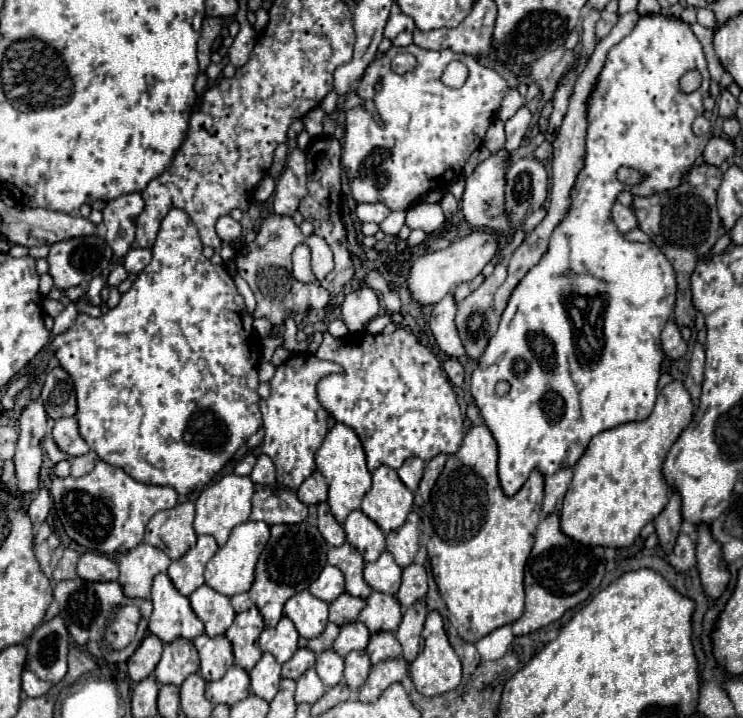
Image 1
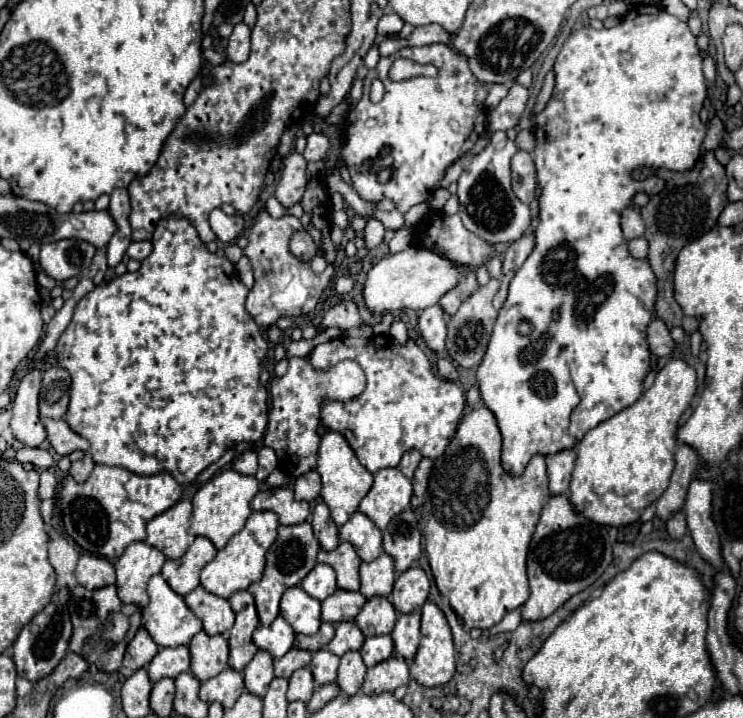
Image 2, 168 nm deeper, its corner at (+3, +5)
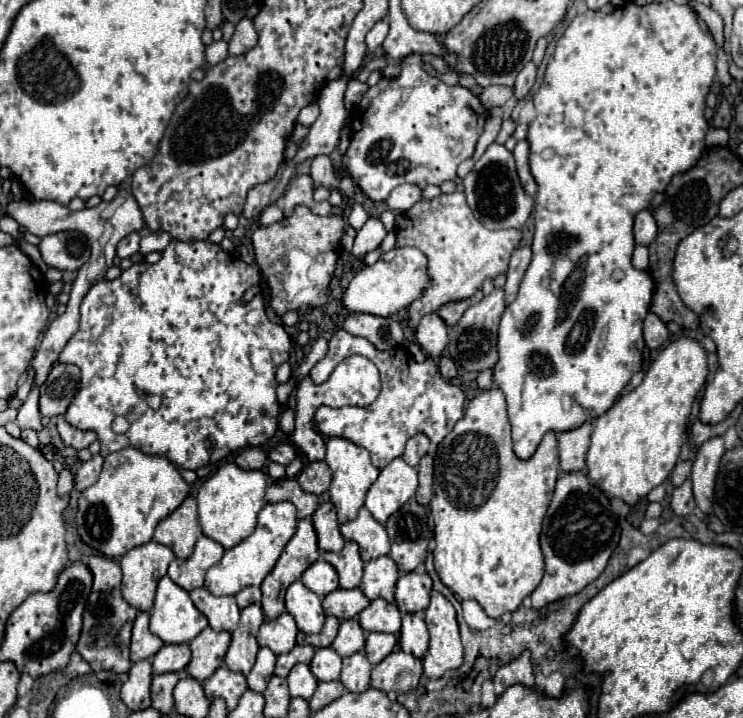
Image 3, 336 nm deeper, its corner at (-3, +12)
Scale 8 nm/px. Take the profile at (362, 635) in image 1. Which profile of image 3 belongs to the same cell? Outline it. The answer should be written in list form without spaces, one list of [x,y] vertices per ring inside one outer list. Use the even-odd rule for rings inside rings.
[[[350,618],[350,620],[344,620],[340,624],[340,630],[338,630],[338,636],[332,644],[332,648],[342,656],[352,656],[356,652],[360,652],[364,648],[364,642],[366,642],[366,636],[364,636],[364,630],[362,626],[358,624],[356,618]]]

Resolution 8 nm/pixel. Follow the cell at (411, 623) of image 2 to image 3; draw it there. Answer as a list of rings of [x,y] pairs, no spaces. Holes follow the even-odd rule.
[[[404,614],[400,630],[400,648],[416,658],[424,658],[428,650],[428,630],[422,614]]]

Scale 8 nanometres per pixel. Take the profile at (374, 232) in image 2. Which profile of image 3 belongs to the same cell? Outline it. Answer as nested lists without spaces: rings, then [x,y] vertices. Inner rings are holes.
[[[368,218],[368,222],[362,226],[362,230],[358,230],[358,234],[354,238],[352,250],[350,252],[342,252],[342,256],[340,256],[342,264],[352,260],[350,254],[352,256],[364,256],[366,252],[378,248],[380,242],[384,240],[384,236],[386,236],[386,230],[384,230],[382,222],[378,218]]]

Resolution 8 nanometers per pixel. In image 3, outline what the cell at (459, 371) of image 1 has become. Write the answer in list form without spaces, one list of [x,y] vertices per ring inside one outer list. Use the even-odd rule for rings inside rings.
[[[442,356],[440,358],[440,364],[438,364],[438,368],[440,368],[440,374],[446,378],[446,380],[452,380],[452,378],[456,378],[456,374],[458,374],[458,370],[456,370],[456,364],[452,362],[452,358],[448,358],[448,356]]]

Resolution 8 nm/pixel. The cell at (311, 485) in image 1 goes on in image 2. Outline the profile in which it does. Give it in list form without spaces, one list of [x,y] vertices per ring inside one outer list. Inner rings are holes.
[[[308,471],[306,475],[296,479],[294,493],[298,501],[316,501],[320,497],[320,475],[316,471]]]

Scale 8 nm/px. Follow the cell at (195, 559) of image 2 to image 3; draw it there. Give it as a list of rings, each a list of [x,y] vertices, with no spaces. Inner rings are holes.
[[[200,536],[196,546],[194,546],[194,552],[190,558],[186,560],[180,560],[176,558],[170,568],[168,568],[168,576],[184,590],[194,590],[194,588],[200,588],[204,584],[204,576],[206,576],[206,570],[210,566],[214,566],[216,562],[220,562],[224,556],[224,548],[214,542],[212,538],[208,536]]]

